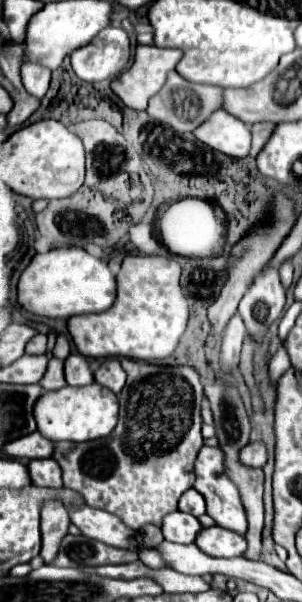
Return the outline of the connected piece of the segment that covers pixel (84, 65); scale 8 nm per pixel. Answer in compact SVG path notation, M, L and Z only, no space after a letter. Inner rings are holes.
M122 28L102 30L88 46L70 54L74 74L84 82L116 78L130 60L130 40Z

